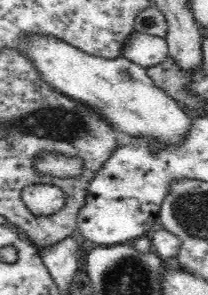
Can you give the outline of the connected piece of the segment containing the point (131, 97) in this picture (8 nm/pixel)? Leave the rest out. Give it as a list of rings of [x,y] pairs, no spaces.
[[[46,33],[19,35],[17,51],[33,64],[43,82],[63,96],[91,106],[113,130],[131,137],[152,137],[162,143],[162,147],[185,138],[191,118],[179,108],[175,99],[154,84],[147,69],[122,55],[111,59],[89,55]]]

